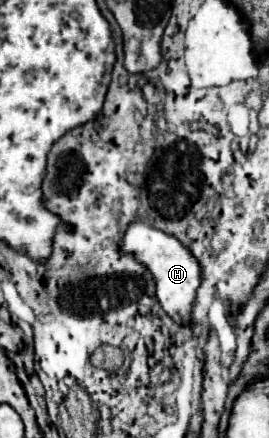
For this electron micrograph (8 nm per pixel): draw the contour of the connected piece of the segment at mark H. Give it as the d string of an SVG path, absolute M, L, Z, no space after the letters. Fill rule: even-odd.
M134 220L122 240L122 250L134 254L138 262L148 266L152 276L156 278L156 296L164 312L178 324L192 324L192 306L196 302L196 290L202 284L202 266L196 256L174 236L164 234L152 226Z

